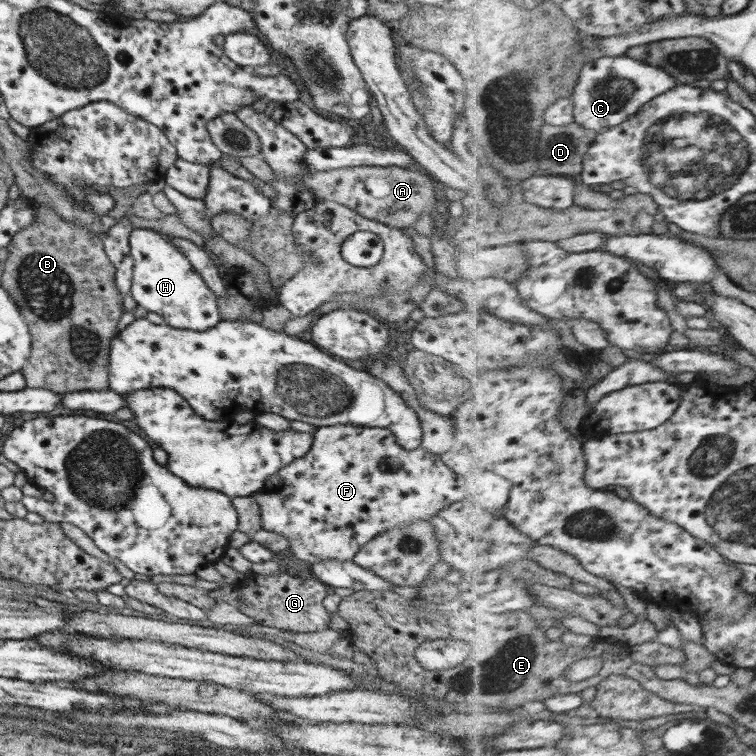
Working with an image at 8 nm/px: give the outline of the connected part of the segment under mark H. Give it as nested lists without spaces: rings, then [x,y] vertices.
[[[136,228],[130,233],[129,248],[133,256],[132,298],[148,312],[155,312],[164,318],[167,326],[205,332],[220,323],[217,296],[204,283],[184,253],[180,253],[178,247],[174,247],[166,236],[170,235],[148,228]]]

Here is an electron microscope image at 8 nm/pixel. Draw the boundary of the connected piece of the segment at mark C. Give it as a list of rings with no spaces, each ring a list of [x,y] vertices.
[[[605,56],[600,60],[586,62],[580,82],[573,96],[576,105],[576,124],[600,134],[624,124],[638,114],[643,106],[676,88],[680,80],[672,74],[650,64],[642,64],[628,56]]]

